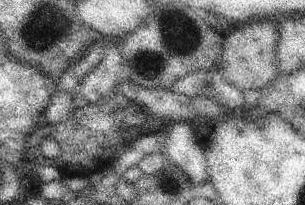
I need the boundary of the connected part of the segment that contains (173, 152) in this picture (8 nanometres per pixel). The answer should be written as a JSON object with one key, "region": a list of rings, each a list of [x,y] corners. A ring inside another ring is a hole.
{"region":[[[186,121],[171,122],[165,129],[167,138],[165,138],[162,152],[169,157],[173,165],[179,167],[185,173],[193,188],[197,188],[198,185],[208,182],[208,174],[202,148],[197,144],[191,124]]]}

